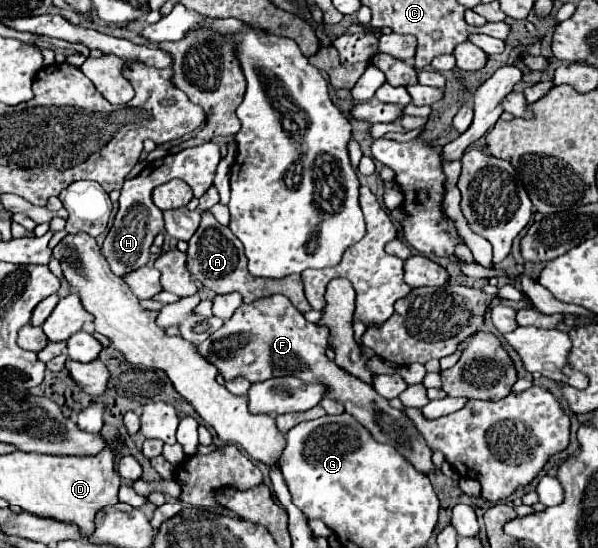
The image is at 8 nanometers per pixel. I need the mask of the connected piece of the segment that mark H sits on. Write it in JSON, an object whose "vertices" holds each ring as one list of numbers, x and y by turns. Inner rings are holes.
{"vertices":[[206,142,206,144,194,146,194,148,186,148,178,154,168,154,162,160,148,164,136,178,124,182,124,186,120,190,120,210,104,240,104,246,102,246,102,254,106,256,110,270,116,276,122,276,134,268,144,266,148,262,148,254,150,254,154,236,164,230,162,210,158,210,156,204,152,204,152,190,168,180,180,178,194,190,194,196,200,198,214,184,218,162,220,162,218,146,214,142]]}

